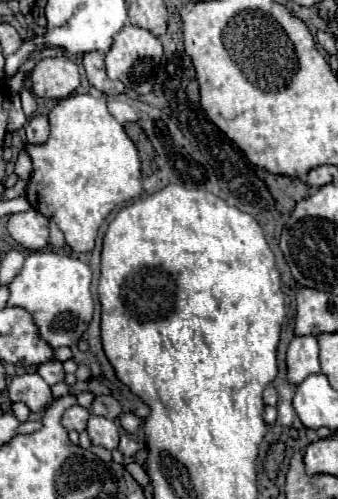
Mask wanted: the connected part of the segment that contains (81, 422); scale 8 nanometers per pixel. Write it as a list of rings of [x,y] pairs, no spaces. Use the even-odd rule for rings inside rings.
[[[72,405],[70,409],[64,411],[64,415],[62,415],[62,425],[64,425],[68,431],[70,431],[70,429],[76,429],[76,431],[80,433],[80,431],[86,429],[88,417],[90,417],[90,413],[88,413],[84,407]]]

